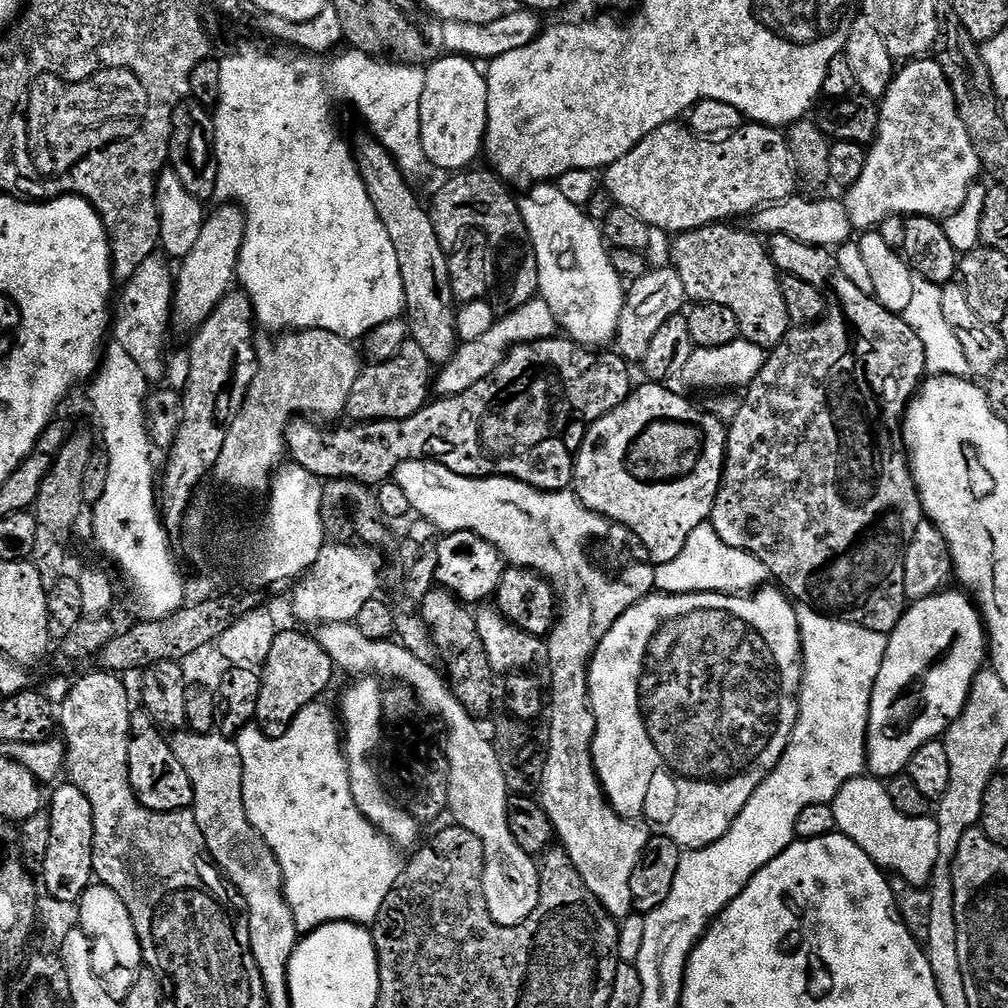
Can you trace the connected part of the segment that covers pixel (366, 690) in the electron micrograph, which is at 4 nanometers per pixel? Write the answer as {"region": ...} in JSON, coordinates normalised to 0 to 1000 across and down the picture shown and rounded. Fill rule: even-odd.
{"region":[[[358,672],[349,677],[349,681],[340,688],[335,708],[339,719],[339,741],[344,752],[344,768],[347,771],[347,786],[356,806],[372,819],[394,842],[410,844],[418,834],[418,816],[408,809],[405,803],[390,796],[378,770],[369,766],[365,758],[365,748],[375,736],[375,688],[380,682],[374,672]],[[409,827],[409,833],[403,831]]]}

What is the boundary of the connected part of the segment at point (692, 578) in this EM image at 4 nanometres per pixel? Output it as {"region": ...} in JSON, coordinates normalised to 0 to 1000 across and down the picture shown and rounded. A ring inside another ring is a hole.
{"region":[[[702,518],[692,521],[683,531],[681,540],[677,542],[677,546],[673,550],[673,554],[669,554],[669,558],[661,558],[651,563],[651,583],[659,589],[682,589],[685,587],[742,589],[753,584],[759,575],[758,559],[752,554],[748,554],[748,550],[737,548],[736,545],[728,542],[720,542],[720,538],[716,538],[716,534],[712,534],[712,530]]]}

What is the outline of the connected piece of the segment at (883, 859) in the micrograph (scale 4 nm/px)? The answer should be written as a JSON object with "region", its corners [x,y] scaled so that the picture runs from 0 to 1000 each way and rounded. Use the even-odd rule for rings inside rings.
{"region":[[[866,770],[849,771],[836,778],[824,796],[829,820],[833,828],[844,831],[878,866],[898,873],[908,881],[916,881],[924,874],[931,855],[931,819],[924,809],[900,810],[892,806],[876,778],[876,775]]]}

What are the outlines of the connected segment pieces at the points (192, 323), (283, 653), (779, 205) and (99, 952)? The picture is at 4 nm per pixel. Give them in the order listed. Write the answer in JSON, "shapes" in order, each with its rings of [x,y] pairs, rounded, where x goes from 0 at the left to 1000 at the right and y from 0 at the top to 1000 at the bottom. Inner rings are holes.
{"shapes":[[[[229,200],[216,205],[211,214],[209,211],[203,217],[190,250],[178,263],[179,275],[176,273],[173,278],[173,317],[188,327],[194,327],[226,293],[232,282],[234,263],[238,260],[244,215],[237,203]]],[[[275,628],[270,638],[270,647],[273,649],[263,652],[257,668],[258,687],[254,690],[252,718],[259,726],[273,732],[286,723],[290,713],[305,698],[320,691],[317,689],[324,685],[329,675],[331,660],[323,645],[319,645],[317,638],[309,630]]],[[[787,192],[781,198],[771,198],[769,202],[763,202],[745,211],[745,229],[755,236],[761,234],[782,234],[786,238],[792,238],[803,245],[826,246],[839,242],[846,234],[847,227],[842,220],[841,210],[838,208],[834,197],[825,198],[819,196],[805,196],[794,192]]],[[[98,875],[92,876],[80,887],[77,901],[77,920],[87,928],[91,936],[93,966],[101,974],[105,986],[121,994],[126,989],[126,984],[133,978],[140,961],[144,959],[139,932],[133,923],[129,903],[125,903],[125,897],[121,895],[121,891],[117,891],[117,887],[113,887],[113,883]]]]}

